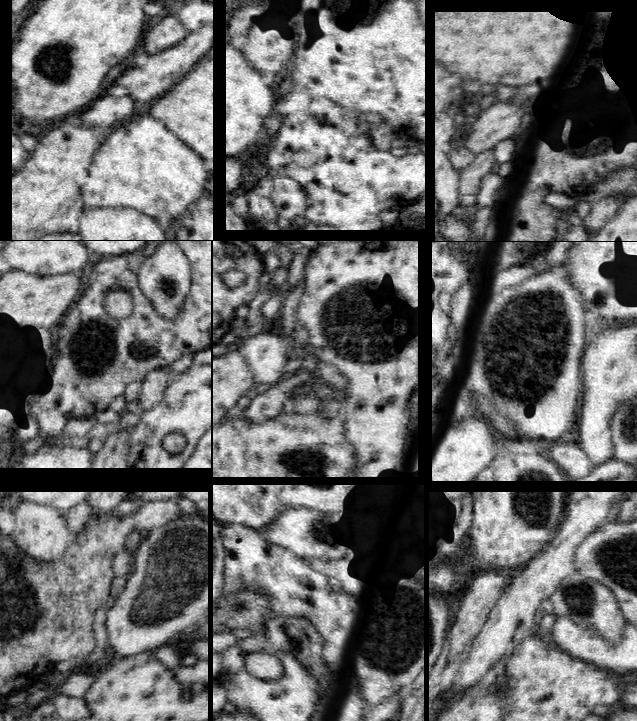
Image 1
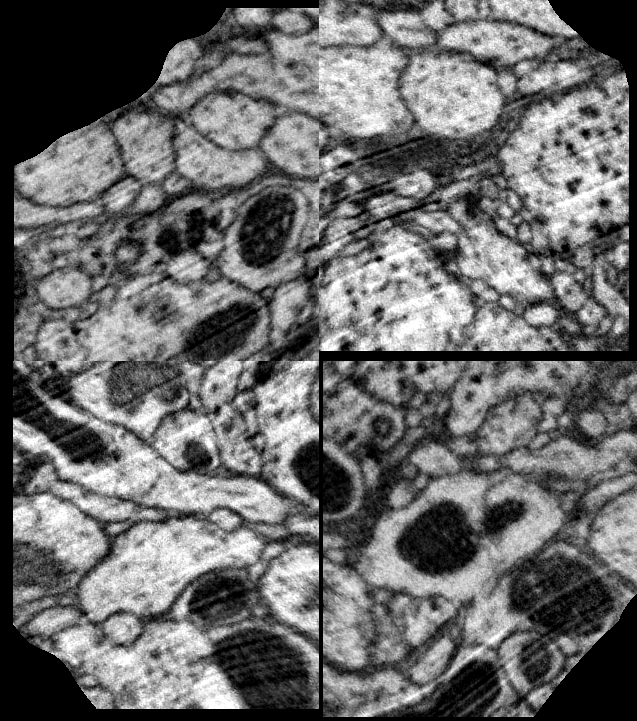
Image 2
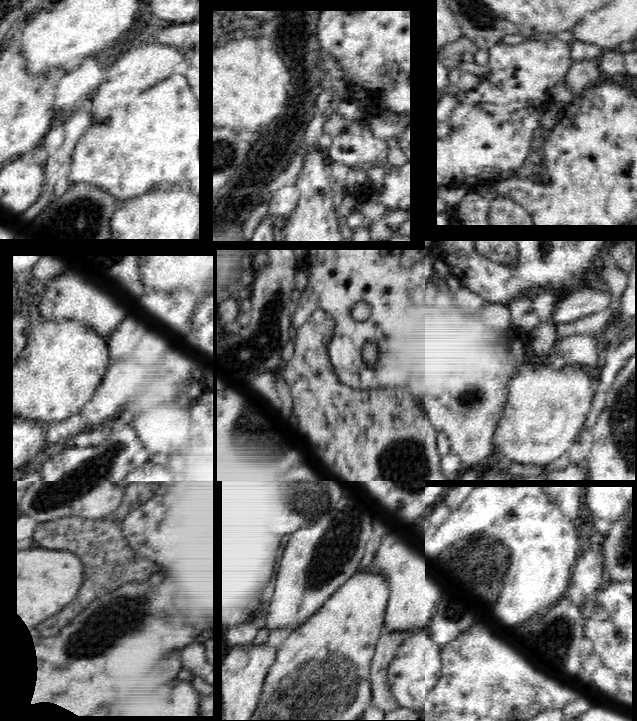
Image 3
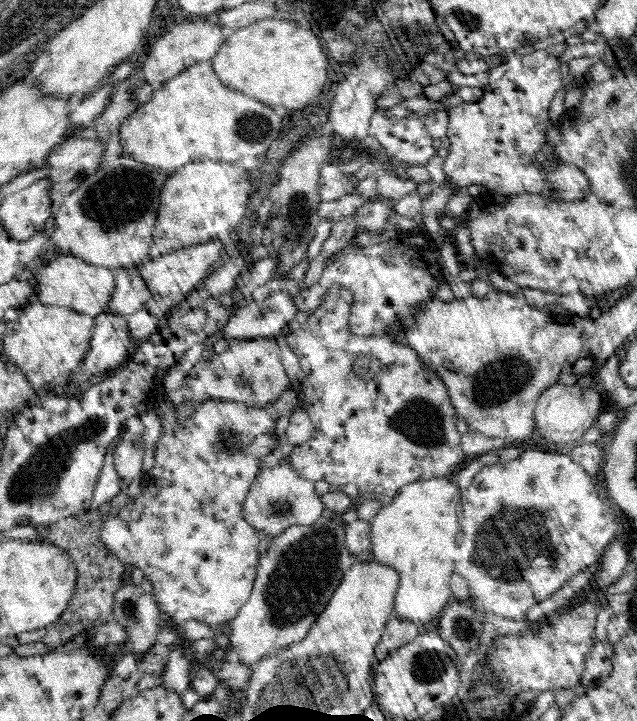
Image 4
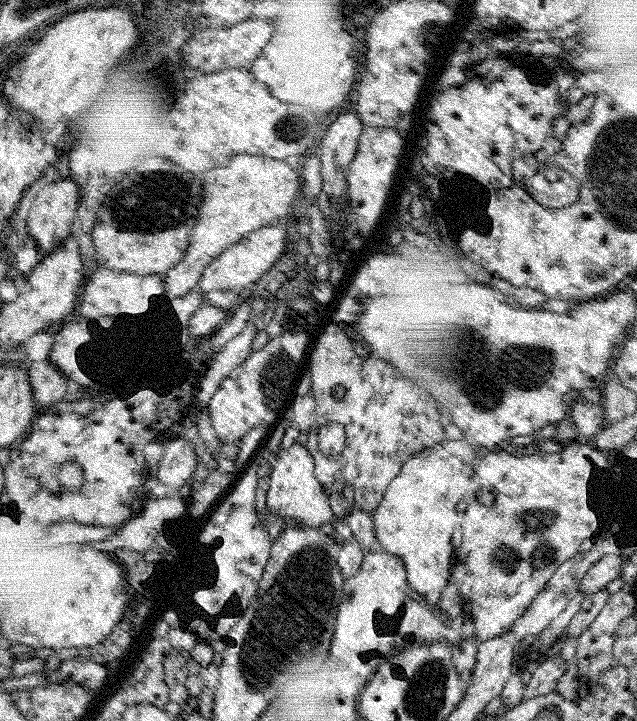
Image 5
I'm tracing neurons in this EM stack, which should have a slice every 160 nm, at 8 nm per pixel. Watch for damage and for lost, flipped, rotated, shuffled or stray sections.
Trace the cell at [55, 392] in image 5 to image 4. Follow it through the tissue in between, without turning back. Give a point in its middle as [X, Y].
[8, 389]

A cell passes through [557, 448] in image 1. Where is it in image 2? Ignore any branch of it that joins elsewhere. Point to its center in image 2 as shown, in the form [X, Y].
[437, 656]

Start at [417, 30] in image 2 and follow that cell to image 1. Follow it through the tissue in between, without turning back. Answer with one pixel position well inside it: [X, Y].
[108, 112]

